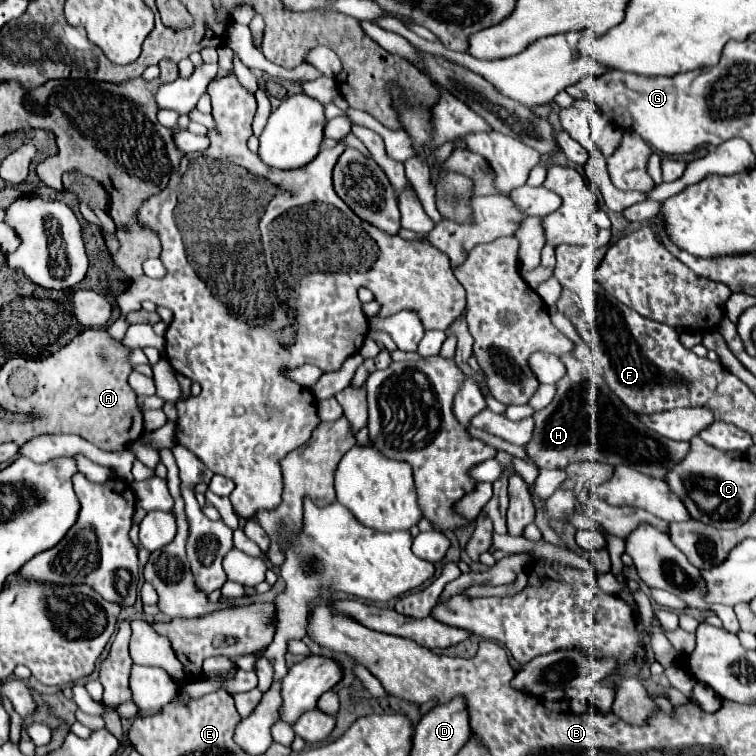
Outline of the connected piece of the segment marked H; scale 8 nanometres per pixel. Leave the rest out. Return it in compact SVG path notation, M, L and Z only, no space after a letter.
M573 353L561 357L567 373L557 381L555 399L535 413L535 433L523 447L529 461L539 469L565 469L573 461L603 461L609 465L631 465L651 477L667 477L667 473L687 457L691 443L673 441L647 429L635 421L635 413L629 411L615 393L607 387L603 377L595 373L583 373L577 369Z

